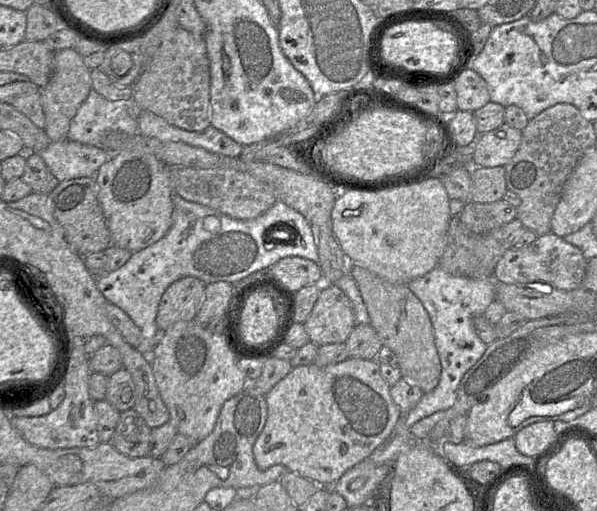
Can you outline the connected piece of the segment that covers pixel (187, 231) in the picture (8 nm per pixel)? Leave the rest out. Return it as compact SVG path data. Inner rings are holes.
M174 193L172 225L166 235L153 245L134 252L121 268L99 274L97 287L109 303L121 308L132 319L145 339L157 341L159 303L165 290L176 280L192 276L205 284L218 281L238 284L251 273L268 269L285 257L302 257L319 264L309 223L284 202L277 200L254 219L237 220ZM272 227L288 227L291 241L269 240L268 232Z

